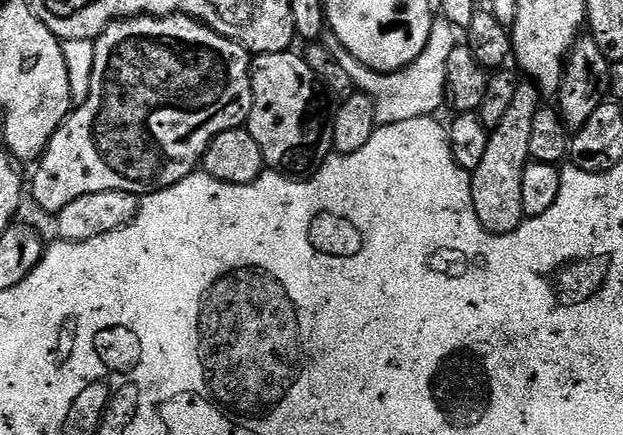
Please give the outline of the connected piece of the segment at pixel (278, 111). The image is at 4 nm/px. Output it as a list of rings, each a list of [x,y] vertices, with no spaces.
[[[294,53],[263,54],[252,62],[253,106],[247,128],[255,143],[259,143],[270,170],[305,175],[314,168],[313,160],[317,157],[317,145],[309,141],[317,133],[317,113],[313,110],[315,78],[304,56],[296,57]]]

